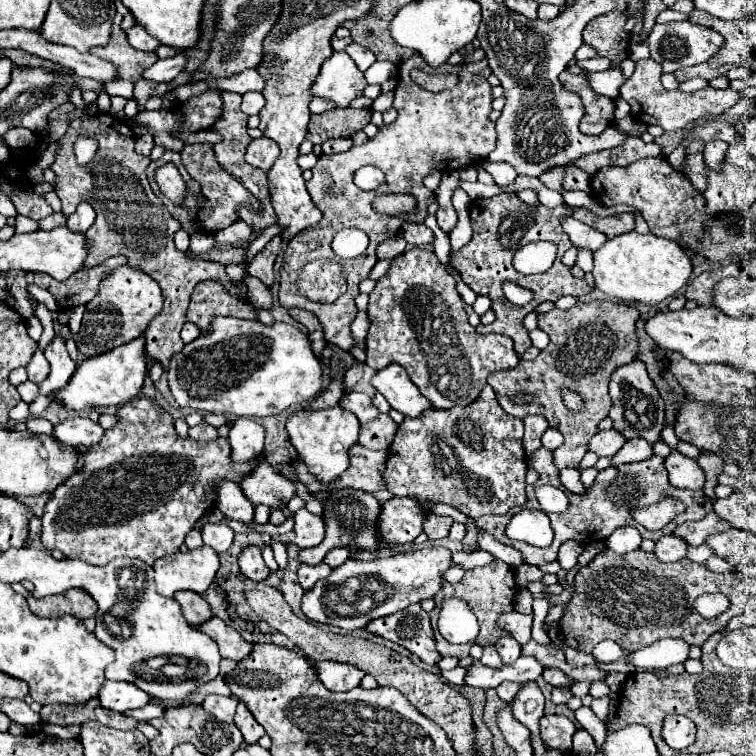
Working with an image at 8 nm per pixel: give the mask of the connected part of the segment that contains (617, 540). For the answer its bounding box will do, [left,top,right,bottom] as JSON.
[606,527,642,553]

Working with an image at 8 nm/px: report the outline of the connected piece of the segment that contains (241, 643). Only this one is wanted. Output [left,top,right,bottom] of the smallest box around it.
[198,617,252,661]

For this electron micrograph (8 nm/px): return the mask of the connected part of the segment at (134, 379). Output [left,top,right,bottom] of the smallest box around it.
[56,337,148,411]

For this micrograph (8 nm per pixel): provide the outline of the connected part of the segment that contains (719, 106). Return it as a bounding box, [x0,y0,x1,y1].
[620,59,740,131]

